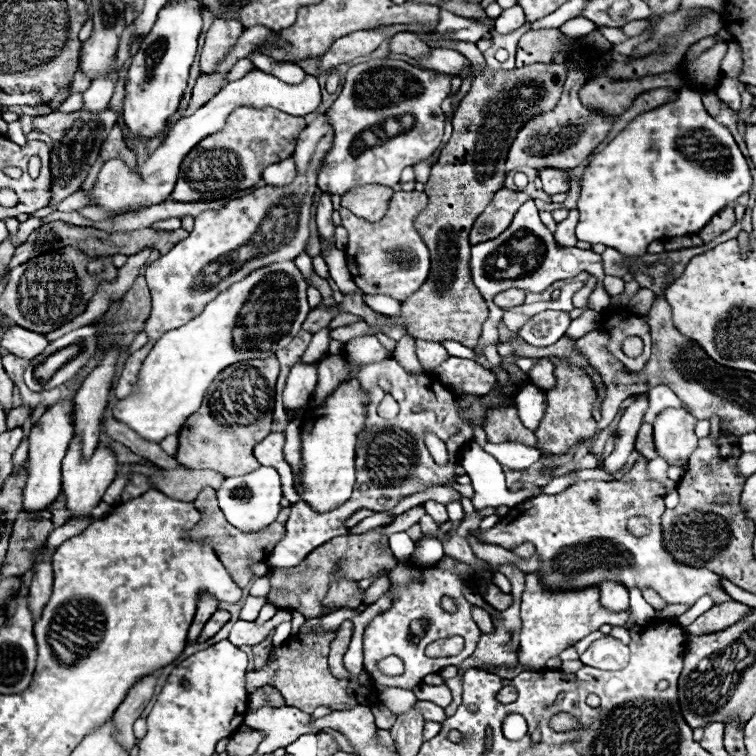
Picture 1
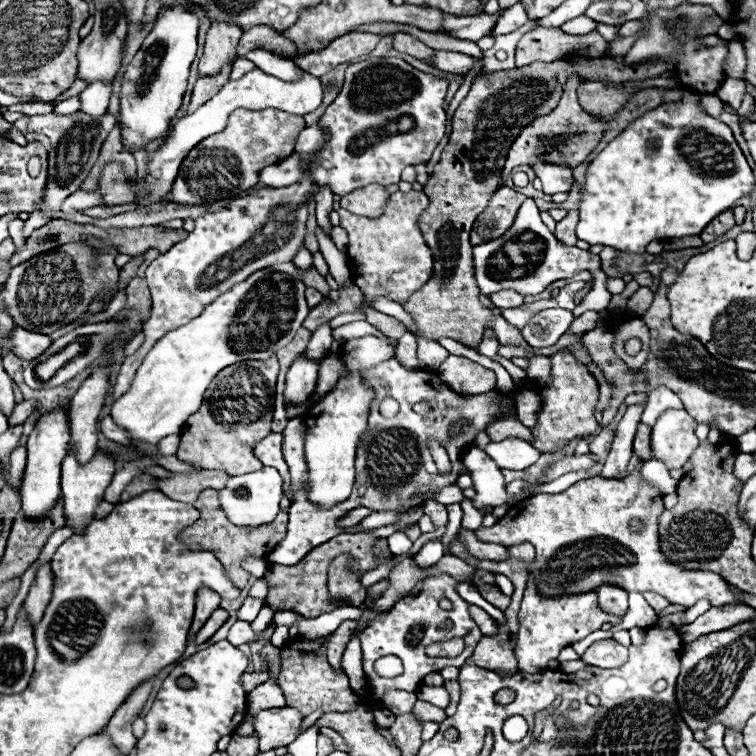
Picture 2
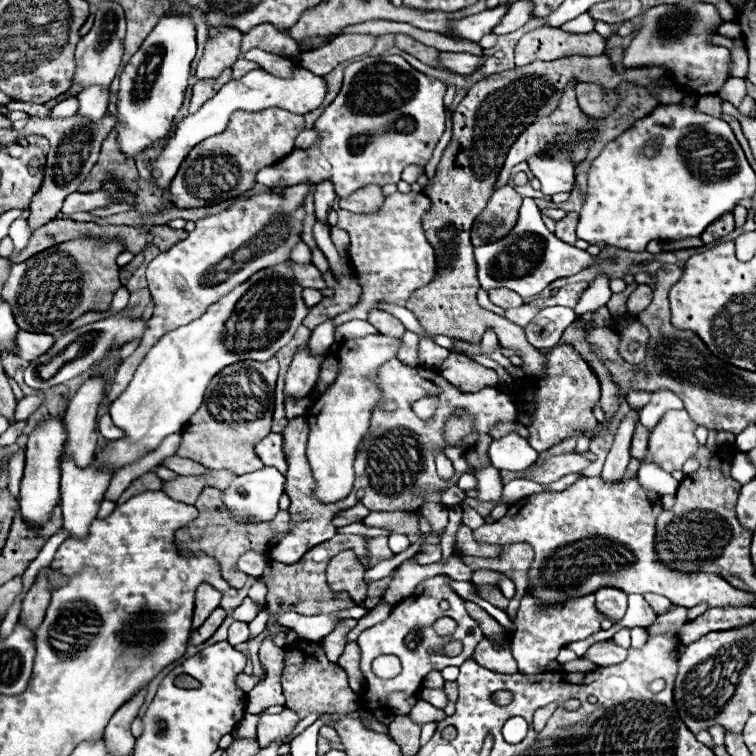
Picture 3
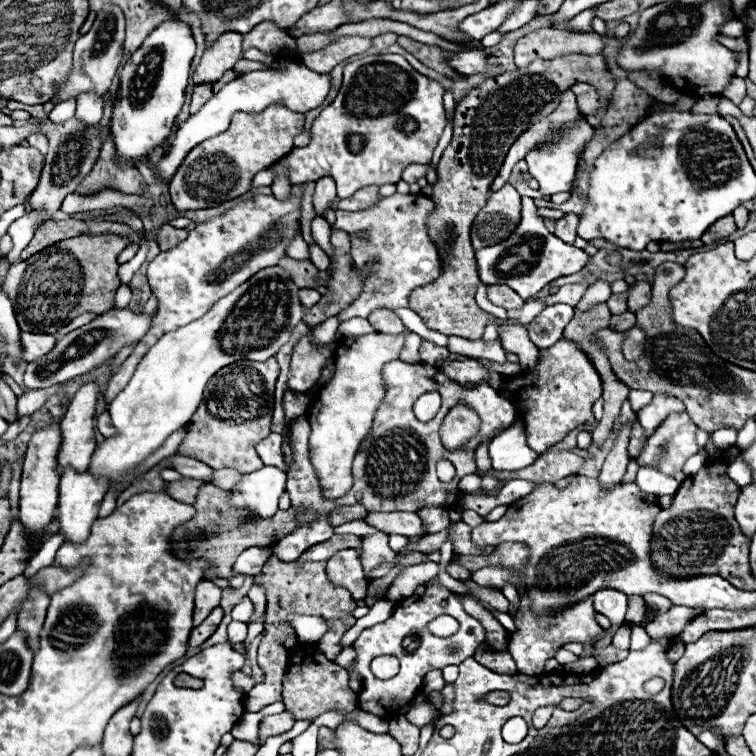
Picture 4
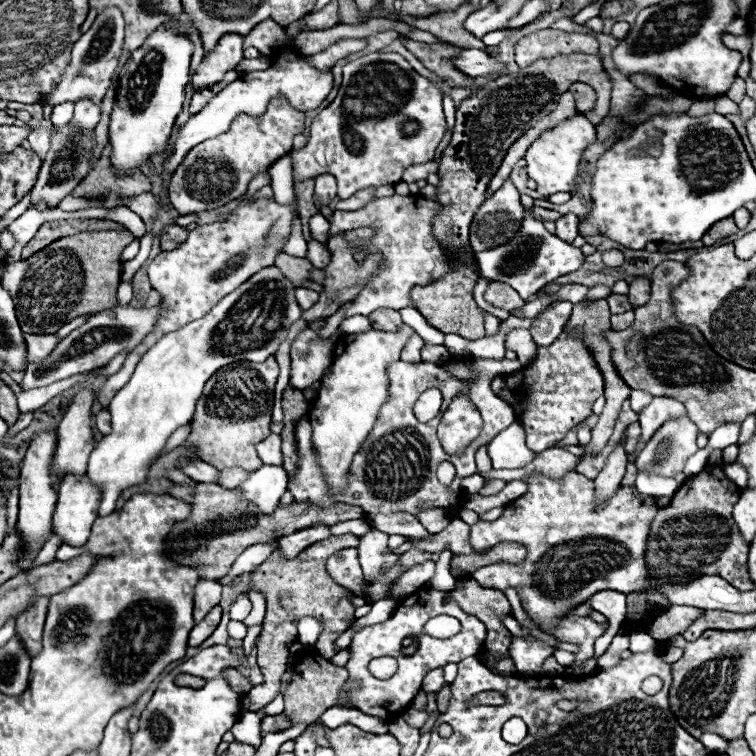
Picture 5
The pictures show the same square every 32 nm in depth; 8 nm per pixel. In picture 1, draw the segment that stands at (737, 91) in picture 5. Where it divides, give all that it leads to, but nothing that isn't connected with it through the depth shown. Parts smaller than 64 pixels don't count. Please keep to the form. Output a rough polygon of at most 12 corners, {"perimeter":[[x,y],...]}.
{"perimeter":[[722,78],[716,96],[732,110],[740,110],[744,84]]}

